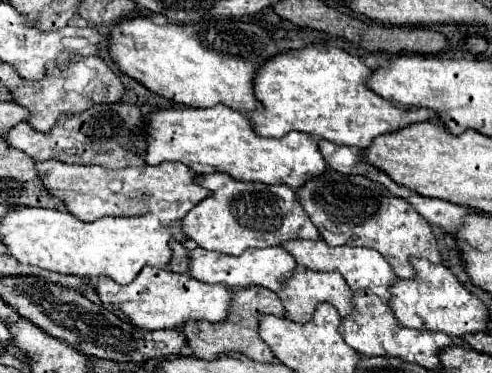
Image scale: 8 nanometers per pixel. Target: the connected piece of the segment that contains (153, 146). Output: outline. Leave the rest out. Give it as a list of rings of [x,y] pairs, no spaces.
[[[214,105],[206,109],[192,109],[192,107],[182,107],[182,109],[160,109],[148,113],[148,155],[146,163],[148,165],[160,165],[164,161],[180,161],[184,165],[190,165],[196,173],[228,173],[238,181],[260,181],[260,183],[284,183],[290,185],[292,189],[302,187],[304,183],[312,181],[312,177],[320,177],[326,173],[330,167],[326,159],[320,153],[320,147],[316,139],[308,133],[288,133],[288,137],[282,139],[268,139],[256,135],[252,129],[252,123],[248,117],[240,111],[234,111],[226,105]]]

